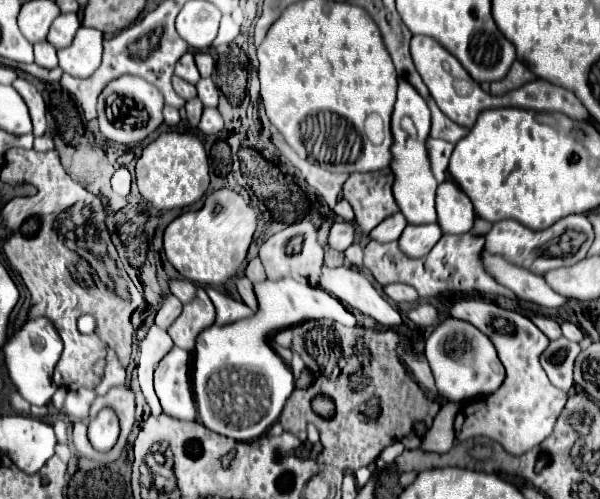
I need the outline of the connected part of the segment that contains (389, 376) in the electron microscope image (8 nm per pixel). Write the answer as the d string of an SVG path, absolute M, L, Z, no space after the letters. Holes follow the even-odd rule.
M308 320L308 324L332 324L332 328L308 336L306 368L312 372L312 384L292 392L280 416L280 424L292 434L304 434L304 420L316 424L324 446L318 456L320 464L334 464L340 470L370 466L386 446L412 434L414 422L424 422L426 428L432 426L440 404L426 398L408 368L404 368L404 360L396 352L402 342L400 334L360 326L346 328L334 320ZM318 394L328 396L336 404L332 418L322 418L310 410L310 402Z

